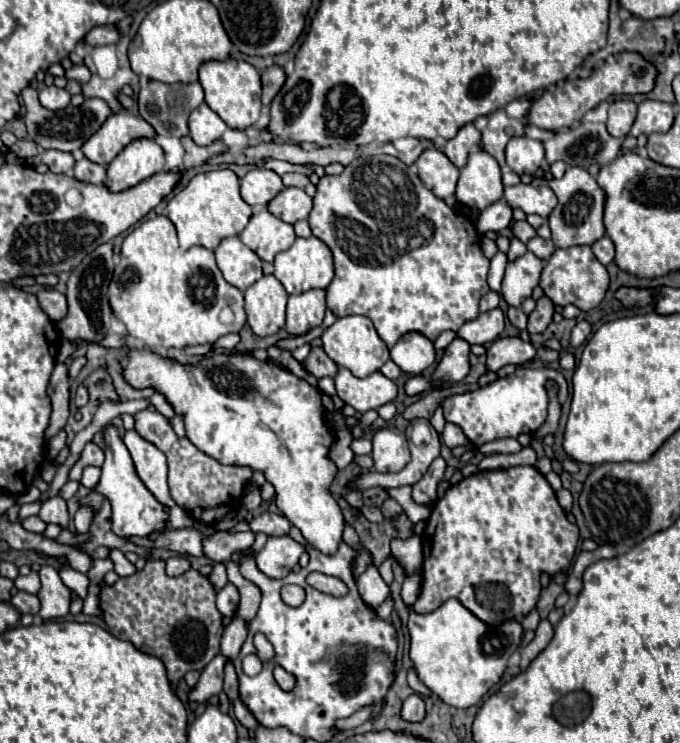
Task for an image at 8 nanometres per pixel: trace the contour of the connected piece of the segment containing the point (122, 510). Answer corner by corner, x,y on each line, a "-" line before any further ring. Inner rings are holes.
107,426
103,430
103,440
105,440
105,462
101,466
101,478
99,478
99,484
95,486
95,492
103,494
113,508
111,530
121,538
129,538
129,536
145,538
153,530
163,532
165,530
163,522
167,520
167,514
163,512
163,506
157,502
157,498
147,490
147,486
143,486
141,478
135,474
131,454
123,444
119,430
115,426

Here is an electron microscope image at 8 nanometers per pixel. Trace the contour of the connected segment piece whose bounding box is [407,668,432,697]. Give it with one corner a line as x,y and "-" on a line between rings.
410,668
408,671
407,681
409,686
414,690
414,692
419,692
425,697
430,697
432,695
431,691
419,680
413,668

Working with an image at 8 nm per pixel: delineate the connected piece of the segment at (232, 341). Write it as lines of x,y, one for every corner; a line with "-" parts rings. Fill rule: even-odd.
232,333
219,338
215,343
213,343
213,346
215,349
218,349
218,347
223,349
234,349
239,341
239,334

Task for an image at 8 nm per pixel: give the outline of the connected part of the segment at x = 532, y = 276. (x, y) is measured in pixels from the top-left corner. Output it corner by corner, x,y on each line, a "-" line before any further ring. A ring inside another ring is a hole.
531,252
509,262
501,290
505,302
517,308
527,296
531,296
533,288
539,284
541,270
543,270
543,262

